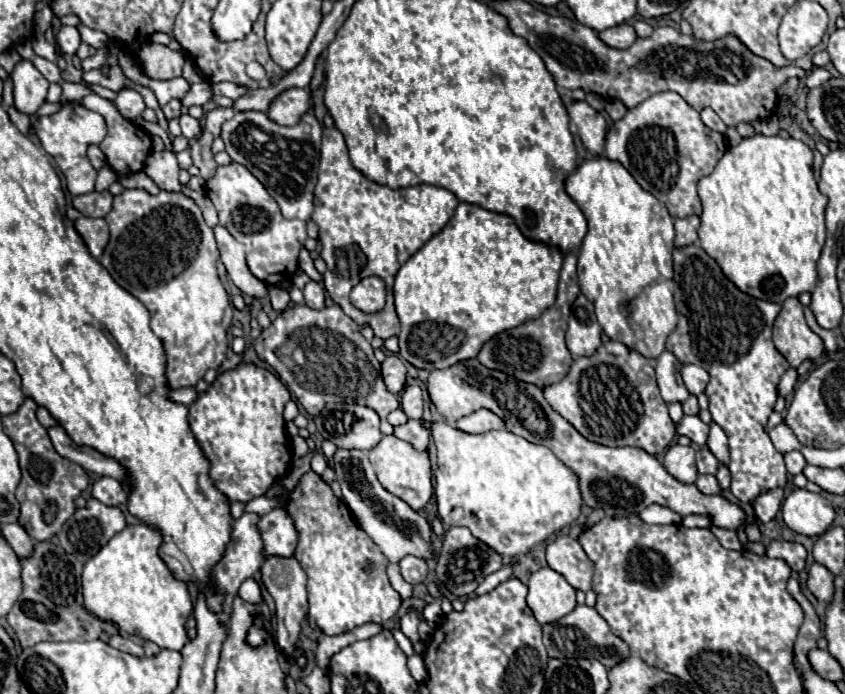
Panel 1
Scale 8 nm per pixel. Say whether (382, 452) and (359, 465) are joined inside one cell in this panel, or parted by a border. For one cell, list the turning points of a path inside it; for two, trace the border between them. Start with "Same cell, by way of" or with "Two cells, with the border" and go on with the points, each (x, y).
Two cells, with the border (368, 452), (370, 462), (376, 471), (376, 476), (384, 485), (384, 488), (387, 488), (388, 492), (406, 502)

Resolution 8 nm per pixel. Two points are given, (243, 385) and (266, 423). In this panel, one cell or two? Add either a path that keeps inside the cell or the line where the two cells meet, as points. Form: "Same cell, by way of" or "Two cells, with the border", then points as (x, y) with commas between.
Same cell, by way of (249, 407)

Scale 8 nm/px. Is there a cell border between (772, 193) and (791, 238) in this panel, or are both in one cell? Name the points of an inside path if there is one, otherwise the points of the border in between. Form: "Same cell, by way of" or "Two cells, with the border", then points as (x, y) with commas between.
Same cell, by way of (786, 235)

